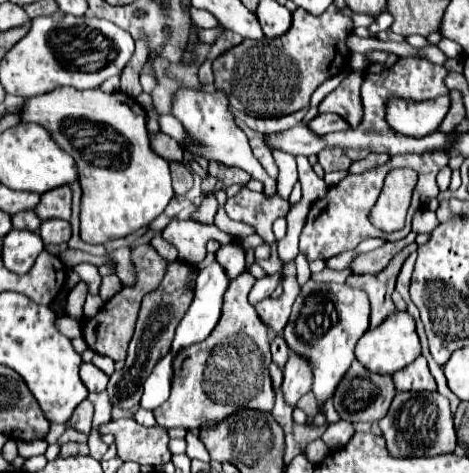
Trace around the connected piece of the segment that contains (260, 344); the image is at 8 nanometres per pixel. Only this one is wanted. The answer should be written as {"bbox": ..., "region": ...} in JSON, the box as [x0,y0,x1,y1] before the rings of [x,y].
{"bbox":[153,272,275,430],"region":[[[243,272],[239,278],[231,280],[223,300],[223,316],[211,336],[201,344],[193,344],[177,352],[173,360],[171,396],[153,410],[159,426],[195,430],[203,424],[223,420],[239,408],[255,408],[265,412],[273,408],[275,394],[269,378],[269,330],[257,316],[255,308],[247,302],[247,294],[253,284],[255,278],[249,272]]]}

